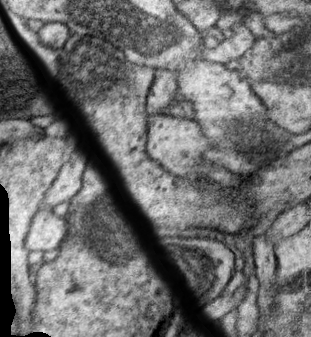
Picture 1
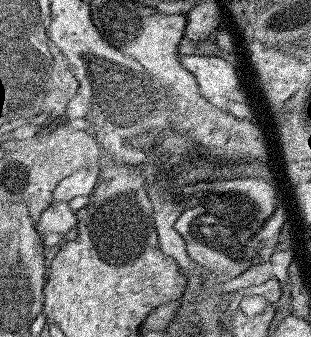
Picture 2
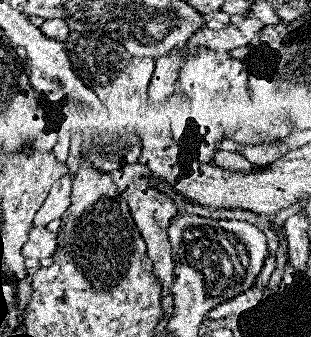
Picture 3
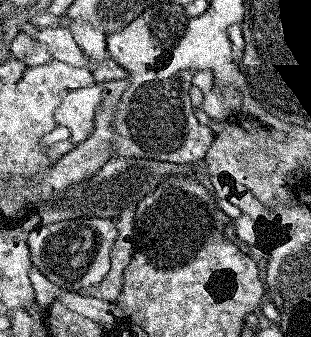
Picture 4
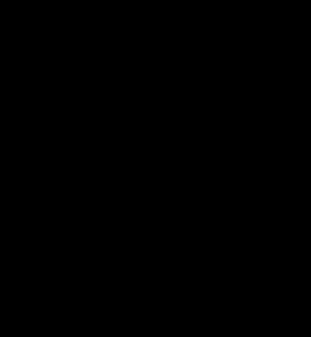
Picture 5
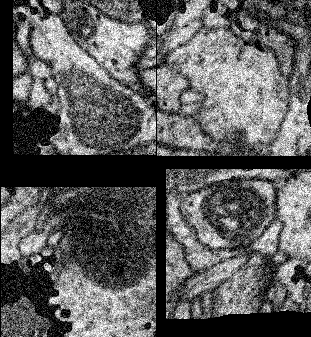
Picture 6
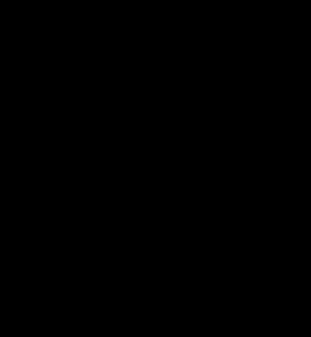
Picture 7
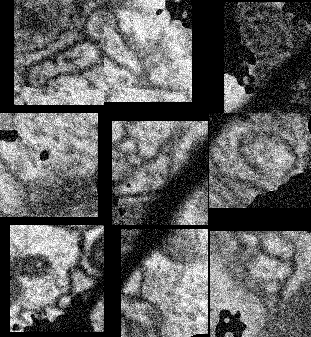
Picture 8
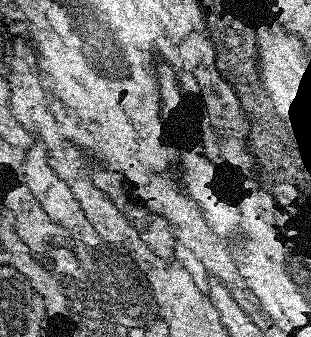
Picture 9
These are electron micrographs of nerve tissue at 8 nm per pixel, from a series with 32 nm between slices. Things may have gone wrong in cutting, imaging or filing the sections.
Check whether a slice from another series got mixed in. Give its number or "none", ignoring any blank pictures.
9

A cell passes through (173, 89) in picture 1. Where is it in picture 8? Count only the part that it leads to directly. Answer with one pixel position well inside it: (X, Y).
(140, 28)

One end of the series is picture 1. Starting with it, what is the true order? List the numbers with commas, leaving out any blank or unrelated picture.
1, 3, 2, 4, 6, 8

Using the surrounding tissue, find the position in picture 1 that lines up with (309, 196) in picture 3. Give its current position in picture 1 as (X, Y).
(281, 215)

